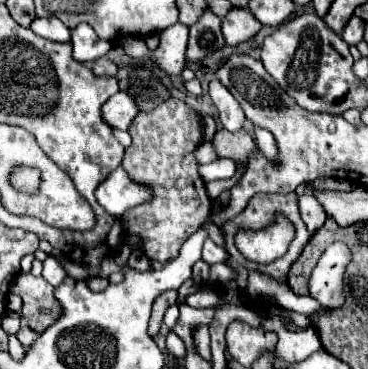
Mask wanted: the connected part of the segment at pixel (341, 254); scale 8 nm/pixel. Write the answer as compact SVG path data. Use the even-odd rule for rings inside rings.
M332 242L320 256L309 280L309 292L327 308L338 308L346 302L344 274L350 264L350 248L344 242ZM324 258L324 260L322 260Z

